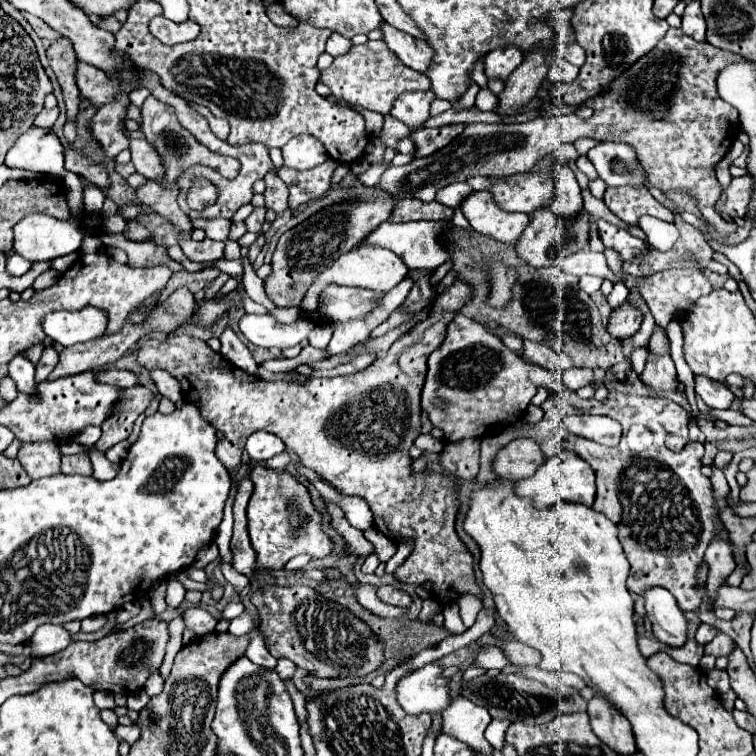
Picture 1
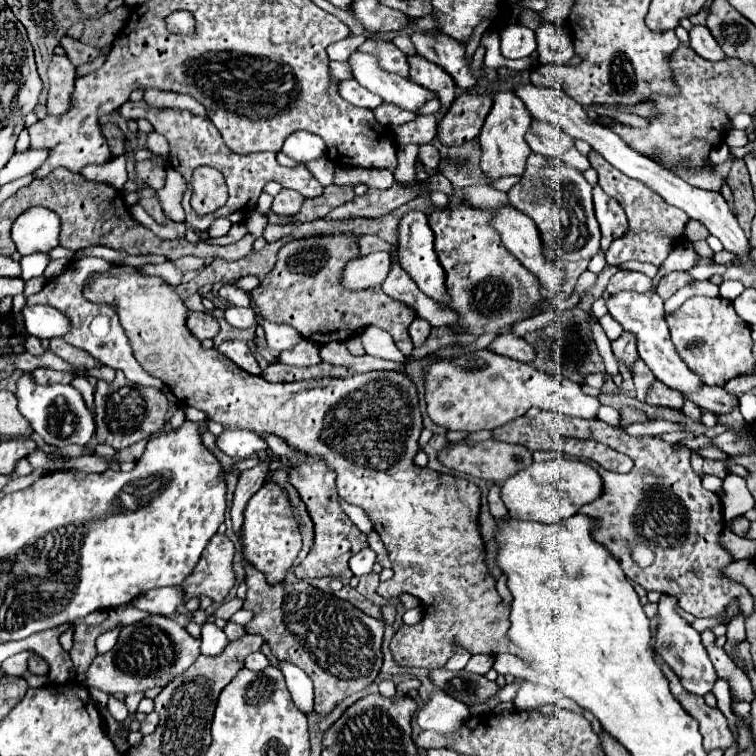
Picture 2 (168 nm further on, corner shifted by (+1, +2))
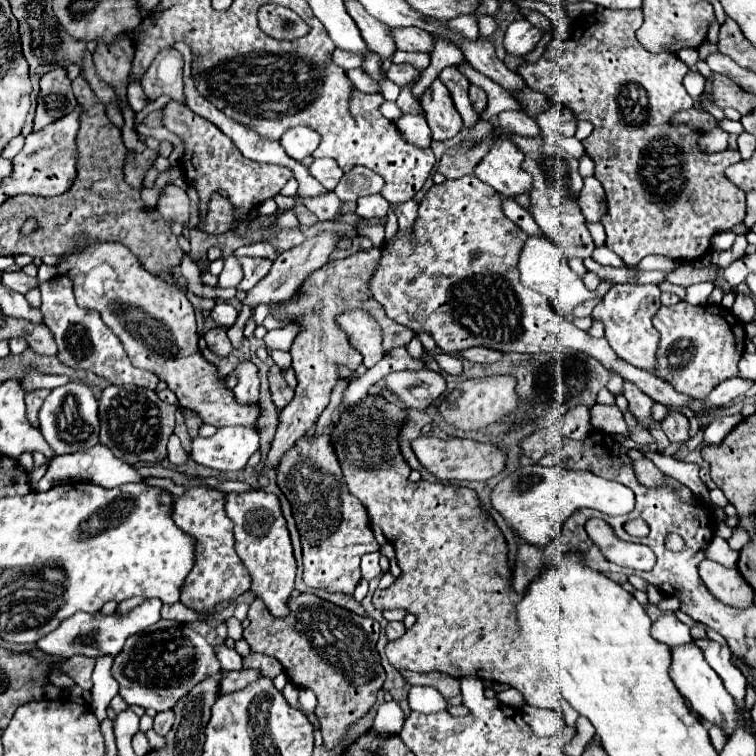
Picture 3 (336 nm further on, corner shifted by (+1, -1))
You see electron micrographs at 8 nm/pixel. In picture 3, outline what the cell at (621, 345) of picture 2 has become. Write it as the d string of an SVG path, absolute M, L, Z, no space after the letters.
M625 381L625 393L623 395L625 395L625 399L629 403L629 411L633 413L637 423L649 431L653 425L653 417L651 417L653 399L647 399L647 395L643 395L643 391L639 391L633 383L627 383L627 381Z

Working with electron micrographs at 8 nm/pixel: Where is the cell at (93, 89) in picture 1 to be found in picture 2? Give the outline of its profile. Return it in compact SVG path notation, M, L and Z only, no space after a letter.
M67 34L61 38L61 48L65 48L67 58L71 60L73 66L91 62L91 58L97 56L97 50L93 46L85 46L85 44L81 44L79 40L75 40L75 38L67 36Z

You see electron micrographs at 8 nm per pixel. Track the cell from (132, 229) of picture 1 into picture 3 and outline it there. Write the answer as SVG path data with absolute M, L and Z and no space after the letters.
M115 387L103 389L99 399L101 435L99 441L113 451L115 457L129 465L159 463L167 457L167 441L175 429L175 405L163 403L155 391L143 387Z

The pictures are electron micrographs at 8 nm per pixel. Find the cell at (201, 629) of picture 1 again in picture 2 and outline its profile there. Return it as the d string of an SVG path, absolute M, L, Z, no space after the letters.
M205 622L201 626L201 654L217 656L227 646L227 636L221 628L217 628L213 622Z

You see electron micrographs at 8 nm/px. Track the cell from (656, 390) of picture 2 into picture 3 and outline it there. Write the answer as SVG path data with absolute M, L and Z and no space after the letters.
M671 411L671 415L661 423L667 439L671 443L685 443L689 441L689 421L677 413L677 411Z

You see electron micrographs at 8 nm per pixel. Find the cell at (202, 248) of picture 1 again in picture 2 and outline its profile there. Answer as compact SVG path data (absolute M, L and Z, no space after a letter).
M255 212L255 214L253 214L249 220L245 220L243 224L245 224L245 228L247 228L251 234L255 234L255 236L261 236L263 228L267 226L267 218L265 218L263 214Z

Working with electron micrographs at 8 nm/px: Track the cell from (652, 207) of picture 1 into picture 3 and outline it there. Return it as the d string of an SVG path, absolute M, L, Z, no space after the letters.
M635 9L635 11L601 11L601 13L591 13L591 15L583 15L583 17L577 17L575 23L573 23L573 33L569 39L565 41L557 41L553 39L543 55L539 57L537 63L523 63L517 67L517 75L535 91L541 91L543 95L547 95L551 101L571 109L575 113L575 117L579 121L589 121L593 123L595 131L583 141L583 147L585 151L591 155L591 159L595 161L595 177L599 179L599 183L603 185L605 189L605 195L607 195L607 213L605 217L601 217L601 225L605 227L605 233L607 233L607 241L605 245L615 251L615 255L621 257L621 261L625 265L637 265L643 257L647 255L665 255L673 261L697 261L699 257L705 257L707 251L709 251L709 245L711 245L711 237L715 233L721 233L721 231L727 231L727 229L733 229L735 225L743 223L743 217L745 217L745 193L731 187L731 183L727 183L727 179L723 179L723 171L741 161L741 155L737 149L725 149L725 151L719 151L719 153L705 153L699 149L699 137L701 137L701 131L695 131L695 129L689 129L685 125L675 125L675 113L679 111L685 111L685 109L691 109L693 107L693 99L691 95L685 91L683 87L683 77L687 73L687 65L679 59L679 57L673 57L671 53L659 53L659 55L651 55L647 49L641 47L641 43L635 39L635 31L641 27L641 19L643 19L643 13L641 9Z

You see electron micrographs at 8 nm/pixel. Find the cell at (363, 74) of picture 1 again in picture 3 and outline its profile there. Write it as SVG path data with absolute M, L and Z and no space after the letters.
M409 63L391 65L391 69L389 69L389 79L393 83L397 83L399 87L405 87L405 85L413 83L417 77L419 77L419 71L413 65L409 65Z

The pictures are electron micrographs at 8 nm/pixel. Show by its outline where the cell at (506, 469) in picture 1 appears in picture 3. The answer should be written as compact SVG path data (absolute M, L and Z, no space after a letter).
M421 435L411 439L411 449L419 463L443 481L487 481L503 471L505 455L495 445L479 443L471 439L439 439L435 435Z

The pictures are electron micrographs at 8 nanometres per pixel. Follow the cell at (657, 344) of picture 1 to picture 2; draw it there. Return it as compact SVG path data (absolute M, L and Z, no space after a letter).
M619 292L613 294L607 302L607 308L611 312L611 316L615 320L621 322L621 326L625 330L631 330L637 334L637 350L639 356L645 360L645 364L651 368L651 372L655 374L657 380L661 380L663 384L685 392L685 394L693 394L699 392L705 384L701 380L701 376L697 372L693 372L677 354L671 336L669 336L669 328L665 322L665 312L663 312L663 300L657 294L645 292L645 294L637 294L637 292Z

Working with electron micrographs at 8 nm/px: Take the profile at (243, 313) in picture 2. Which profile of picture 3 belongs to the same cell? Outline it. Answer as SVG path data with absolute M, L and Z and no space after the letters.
M217 301L215 307L211 309L211 319L221 327L231 327L235 323L235 319L237 319L237 311L235 311L233 305Z

